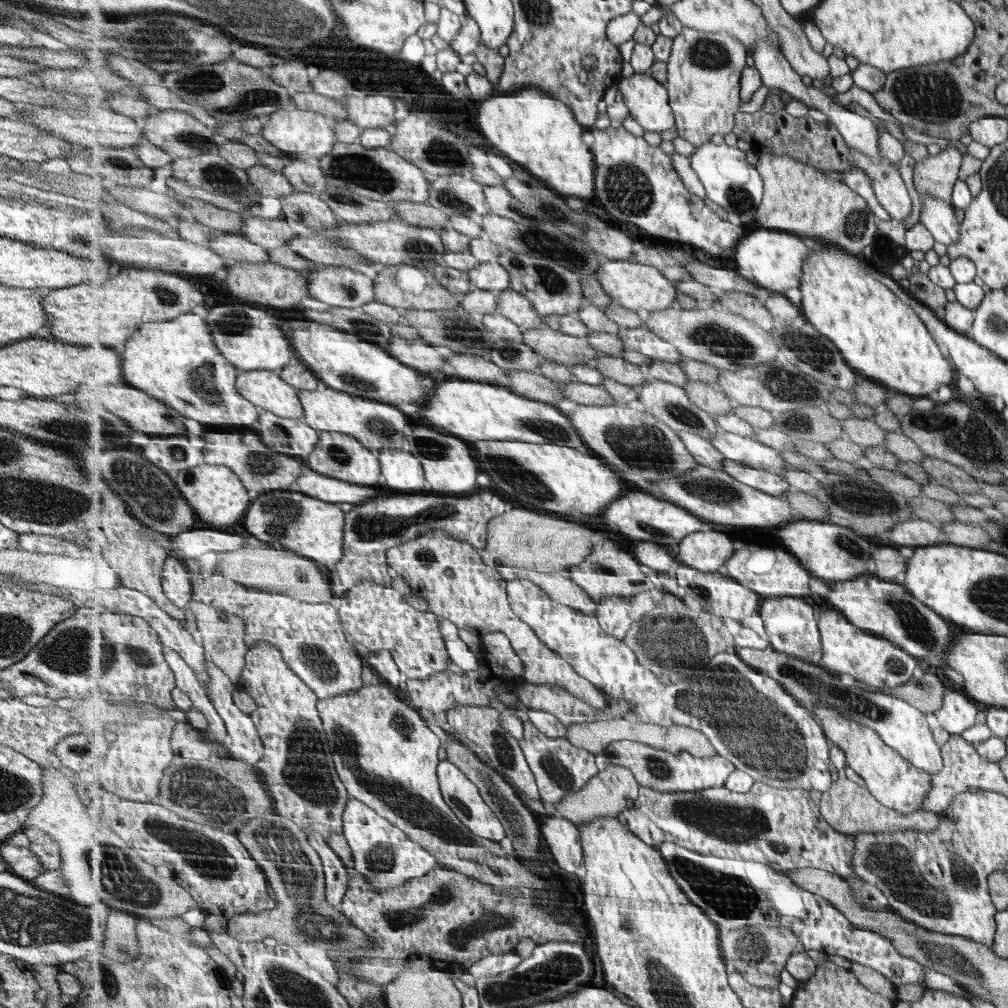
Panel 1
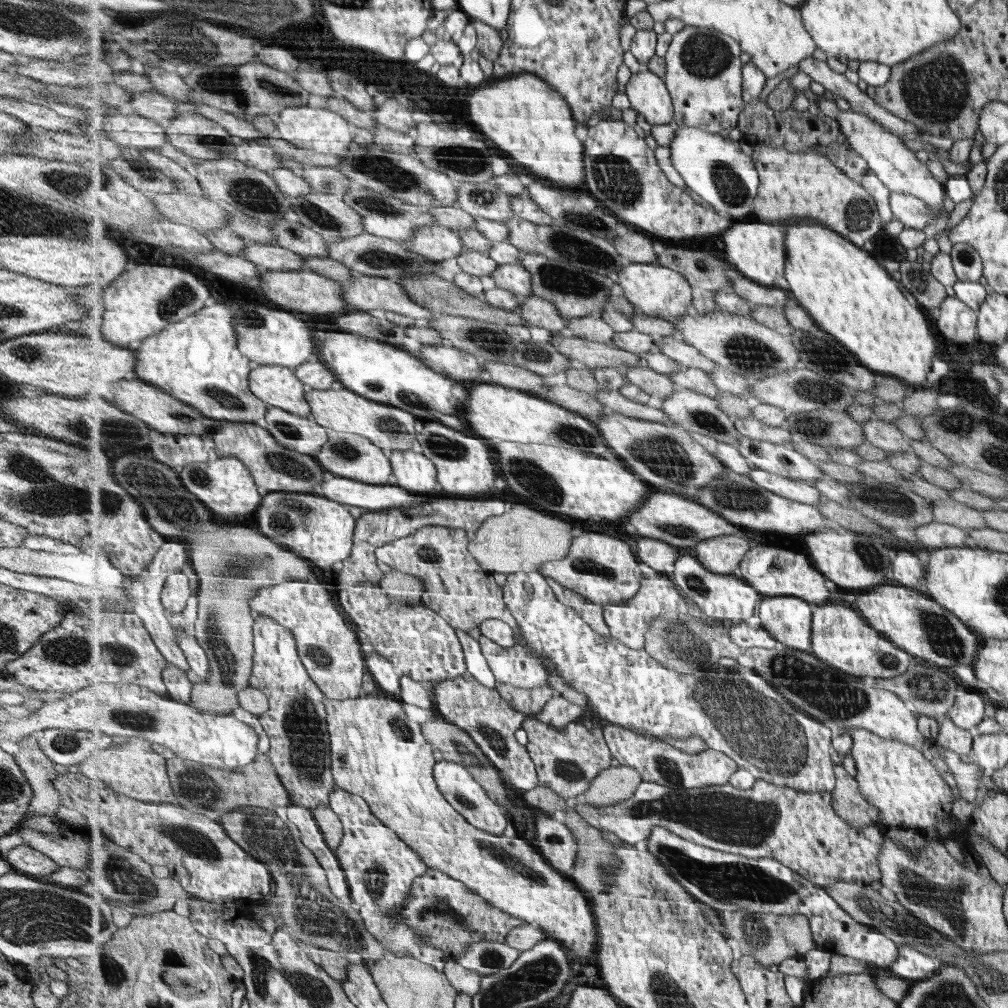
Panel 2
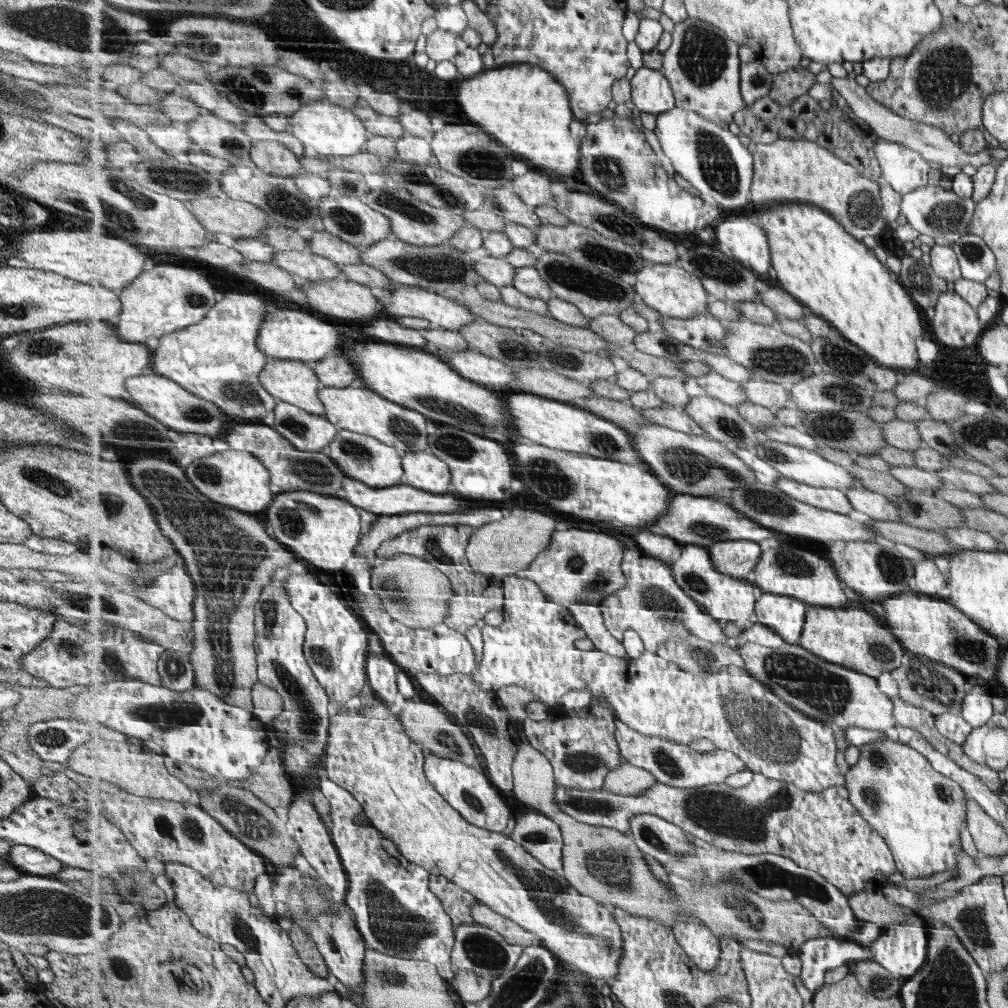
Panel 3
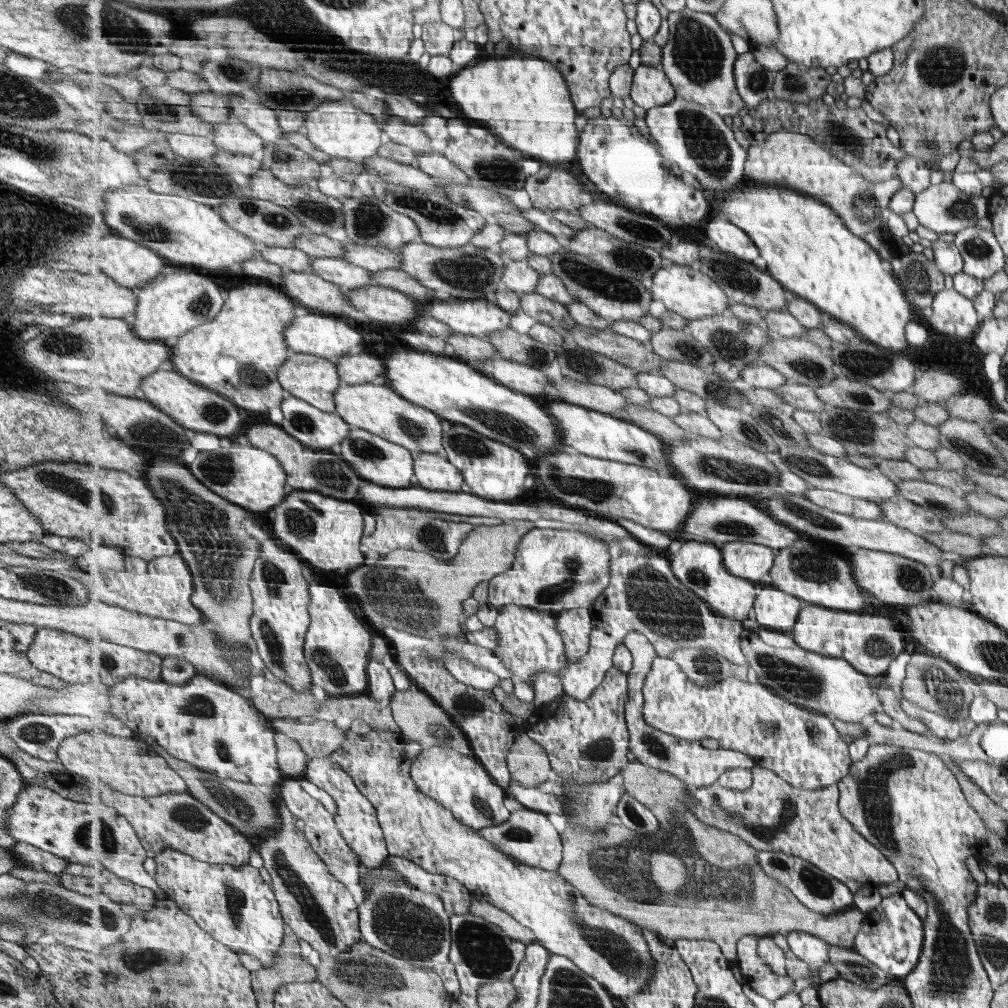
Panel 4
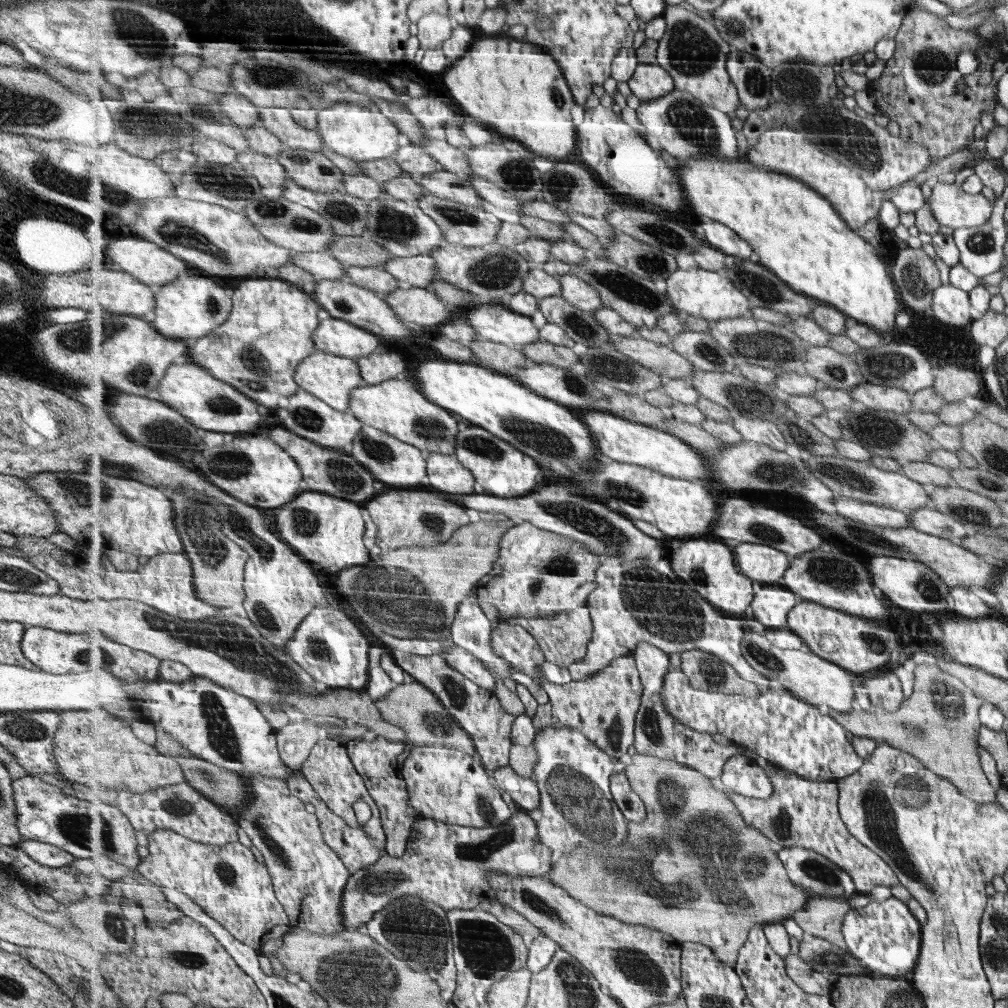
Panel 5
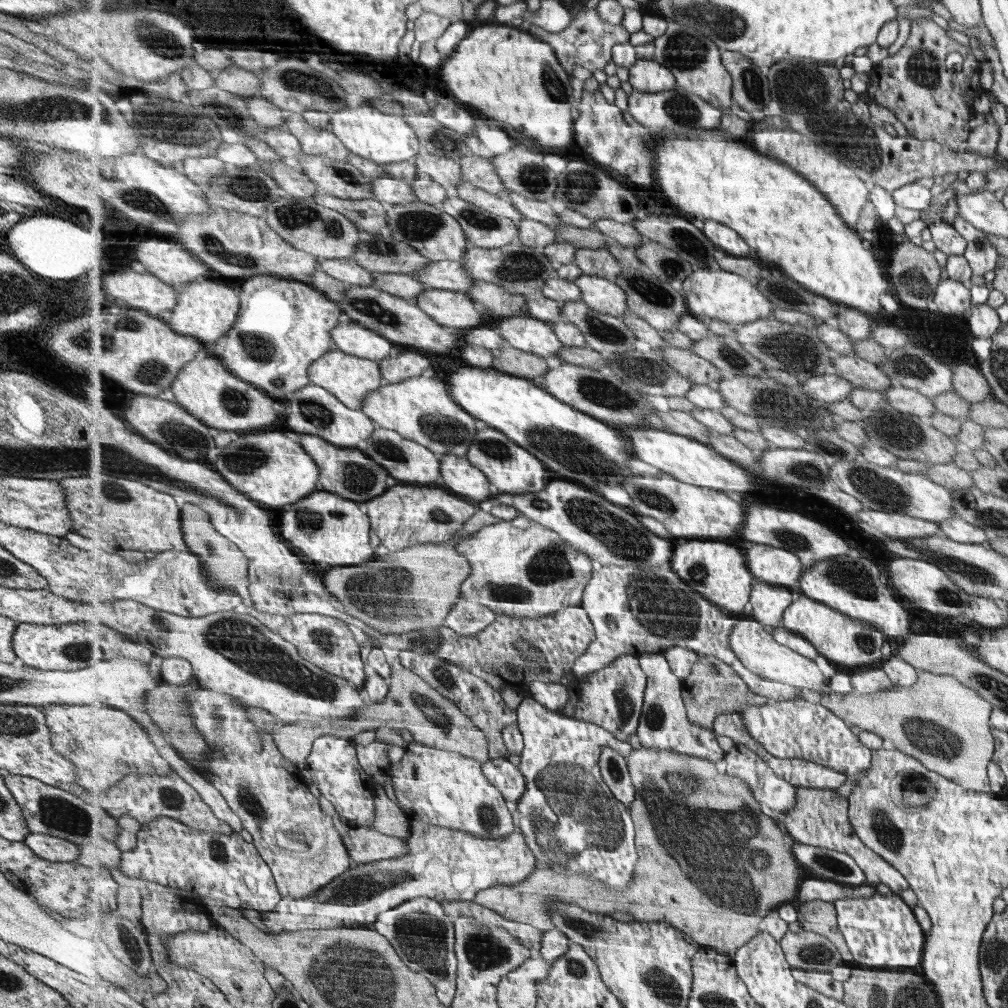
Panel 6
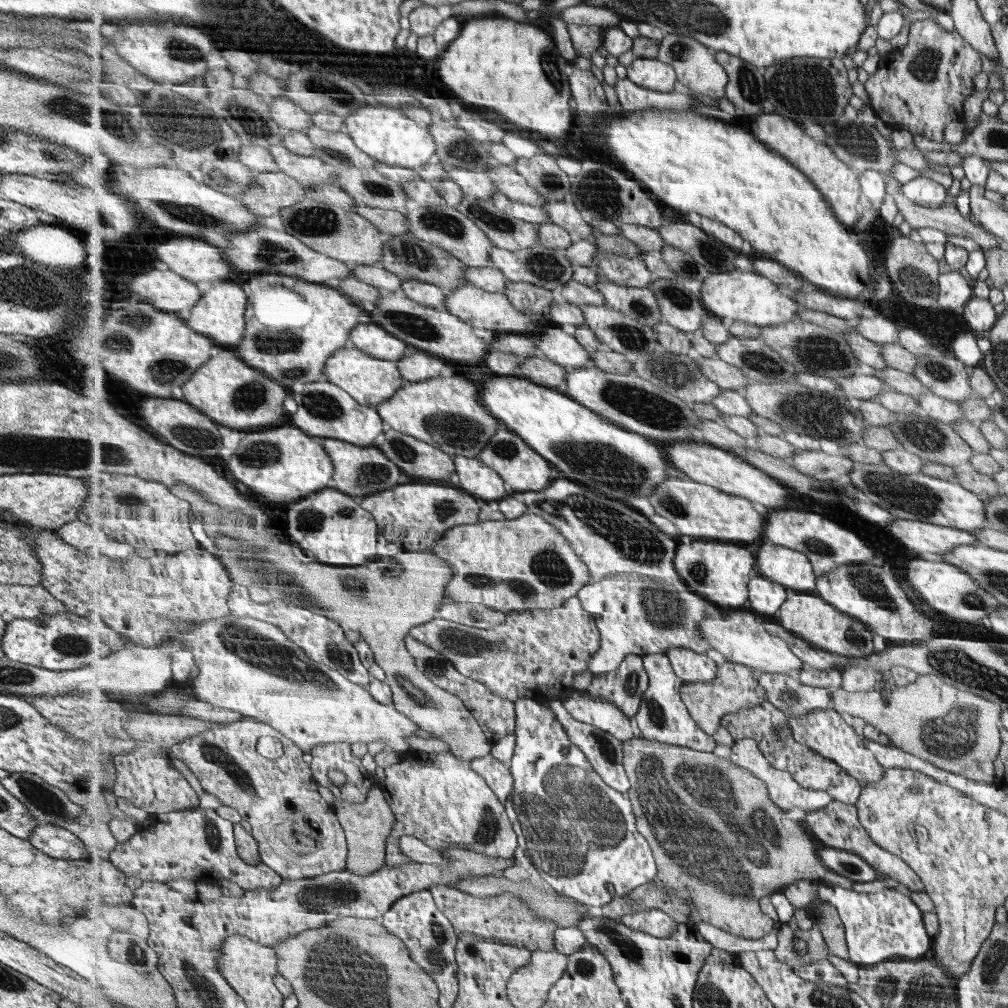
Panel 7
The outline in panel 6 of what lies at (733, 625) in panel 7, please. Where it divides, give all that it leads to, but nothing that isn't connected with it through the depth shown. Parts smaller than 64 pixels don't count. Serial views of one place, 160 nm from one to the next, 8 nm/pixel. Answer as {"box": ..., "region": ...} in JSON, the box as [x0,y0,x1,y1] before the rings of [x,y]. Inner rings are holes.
{"box":[730,612,829,694],"region":[[[748,612],[745,613],[743,619],[737,619],[733,633],[730,634],[730,645],[742,664],[754,671],[755,674],[759,674],[763,679],[801,689],[806,688],[816,691],[818,694],[827,687],[829,679],[825,678],[825,674],[821,672],[817,662],[806,658],[795,650],[791,650],[788,646],[775,642],[775,638],[769,632],[765,632],[765,625],[749,616]]]}

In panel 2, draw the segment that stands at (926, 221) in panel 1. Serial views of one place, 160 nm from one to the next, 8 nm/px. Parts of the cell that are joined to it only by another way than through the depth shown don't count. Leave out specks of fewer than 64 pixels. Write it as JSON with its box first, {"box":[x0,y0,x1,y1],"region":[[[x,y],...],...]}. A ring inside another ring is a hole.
{"box":[815,94,944,216],"region":[[[830,94],[821,95],[821,100],[815,103],[825,116],[836,118],[842,126],[842,131],[848,136],[852,147],[868,162],[870,170],[890,189],[891,192],[910,193],[919,200],[927,202],[935,216],[943,212],[944,186],[935,181],[933,172],[927,164],[923,164],[913,150],[907,148],[900,137],[889,132],[878,122],[871,120],[853,110],[841,111]]]}

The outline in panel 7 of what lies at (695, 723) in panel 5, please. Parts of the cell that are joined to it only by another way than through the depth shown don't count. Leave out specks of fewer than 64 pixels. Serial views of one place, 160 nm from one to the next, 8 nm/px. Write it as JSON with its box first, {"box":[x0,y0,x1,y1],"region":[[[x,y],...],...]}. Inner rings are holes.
{"box":[787,708,886,788],"region":[[[818,708],[805,716],[790,716],[787,718],[793,736],[801,743],[810,746],[819,755],[833,759],[842,766],[851,776],[854,776],[862,788],[870,786],[872,782],[881,780],[886,768],[877,760],[874,751],[866,745],[863,737],[859,736],[847,722],[839,716],[835,708]]]}

